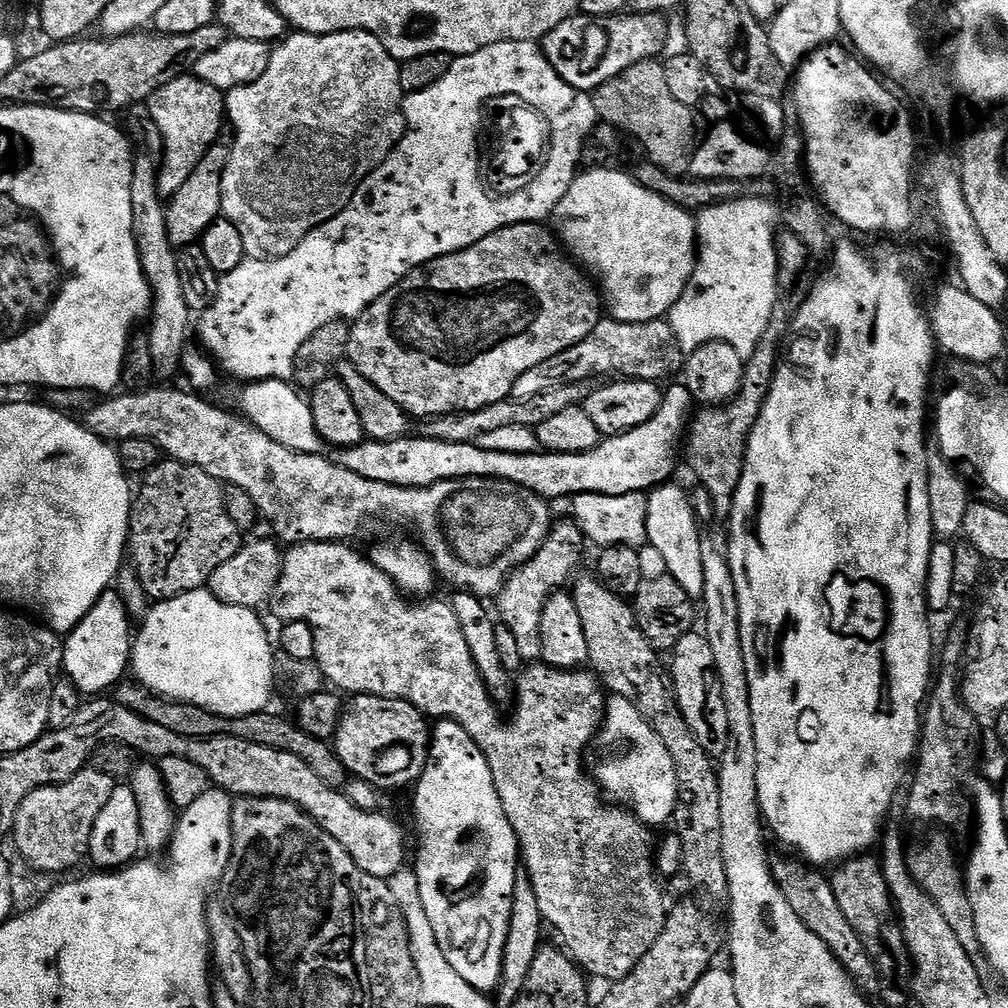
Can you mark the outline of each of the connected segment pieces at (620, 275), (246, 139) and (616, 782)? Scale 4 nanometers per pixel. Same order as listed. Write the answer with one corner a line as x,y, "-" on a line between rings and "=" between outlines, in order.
608,166
581,171
570,190
566,190
566,198
558,202
550,220
560,243
594,277
611,319
650,322
667,317
674,302
682,298
682,290
686,290
696,269
695,215
646,190
646,186
639,184
629,173
627,176
624,172
611,172
=
293,31
272,48
272,57
262,78
228,91
226,116
230,121
230,128
236,131
236,141
231,141
228,161
224,163
224,172
220,175
222,194
220,211
223,219
234,222
234,226
238,226
238,234
242,234
245,257
254,260
273,260
290,254
290,250
294,250
294,246
298,246
298,242
302,242
306,234
310,234
315,228
337,216
350,202
350,198
354,198
360,183
393,152
406,131
404,115
406,93
400,81
401,65
401,61
394,59
386,50
386,46
382,46
379,38
369,32
335,32
325,36
315,36
309,32
=
612,696
607,701
604,722
595,741
588,745
586,768
609,801
627,806
642,823
657,826
675,817
678,778
674,758
670,758
670,750
666,750
662,738
658,738
634,702
621,696

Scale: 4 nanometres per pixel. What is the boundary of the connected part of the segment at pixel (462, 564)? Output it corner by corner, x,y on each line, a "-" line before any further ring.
153,386
141,392
125,391
124,396
112,394
101,399
104,400
101,404
94,405
82,416
82,423
100,440
119,442
142,438
154,442
161,453
167,454
171,459
198,466
225,486
233,484
246,490
246,494
254,498
254,506
260,511
263,523
272,527
271,535
281,545
348,542
351,541
351,536
358,535
371,520
389,516
392,520
405,520
420,535
419,543
432,557
433,567
443,583
445,580
446,583
453,584
453,589
473,592
481,598
495,598
500,595
513,572
534,558
552,531
554,515
548,509
551,508
549,501
537,492
509,480
458,478
431,484
429,488
399,488
386,482
370,482
370,478
362,478
362,474
346,470
335,459
328,457
327,460
327,455
315,456
290,450
274,442
274,438
262,434
262,430
249,424
235,411
227,412
226,409
203,400
200,397
203,395
187,391

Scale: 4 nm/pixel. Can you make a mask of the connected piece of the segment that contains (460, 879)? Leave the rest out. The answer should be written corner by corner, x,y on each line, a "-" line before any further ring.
437,719
431,729
432,742
428,745
428,761
424,767
424,773
414,785
416,797
412,800
412,808
416,811
416,824
420,827
420,853
416,856
414,871
418,878
418,891
422,893
422,907
426,909
426,915
430,918
430,926
434,929
434,935
438,937
438,946
442,946
442,954
446,954
446,962
454,966
474,990
485,994
492,994
500,987
502,978
502,966
504,951
506,950
506,934
510,930
510,910
514,898
514,882
518,865
521,863
520,844
514,834
514,826
510,826
510,818
506,818
506,810
502,810
502,798
498,798
498,790
494,790
494,778
490,774
490,766
486,762
486,754
478,750
478,742
466,734
466,730
457,720

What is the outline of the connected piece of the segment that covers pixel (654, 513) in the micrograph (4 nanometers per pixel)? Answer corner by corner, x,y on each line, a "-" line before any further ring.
669,482
660,485
659,488
653,488
651,492
647,493
647,498
646,530
648,531
648,543
652,544
663,555
667,575
672,576
674,582
678,582
678,586
682,586
682,590
686,590
688,599
693,602
699,601
704,595
702,590
702,533
700,533
701,525
692,509
691,495
687,491
683,492
676,485
676,482

